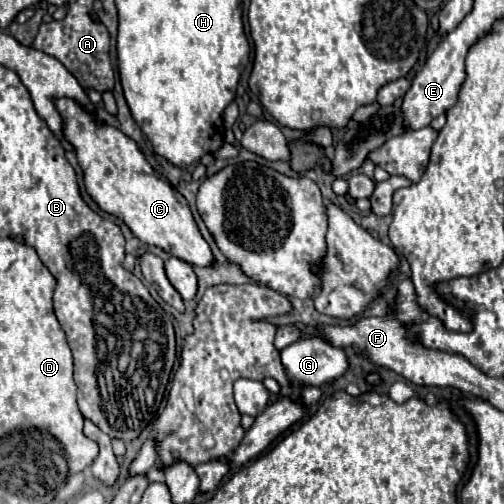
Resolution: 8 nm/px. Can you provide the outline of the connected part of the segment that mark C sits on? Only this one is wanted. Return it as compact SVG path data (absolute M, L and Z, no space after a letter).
M69 98L57 100L57 110L65 122L65 138L75 146L79 164L83 168L85 188L103 212L123 220L143 244L157 246L169 256L193 266L217 266L209 244L193 220L185 196L181 196L165 178L157 176L131 138L127 138L121 130L91 118L77 102Z

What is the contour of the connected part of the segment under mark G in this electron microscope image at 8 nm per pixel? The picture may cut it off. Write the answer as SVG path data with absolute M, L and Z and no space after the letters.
M301 340L293 342L281 350L281 364L293 388L333 382L349 368L345 352L341 348L325 348L321 340L305 340L305 344Z

